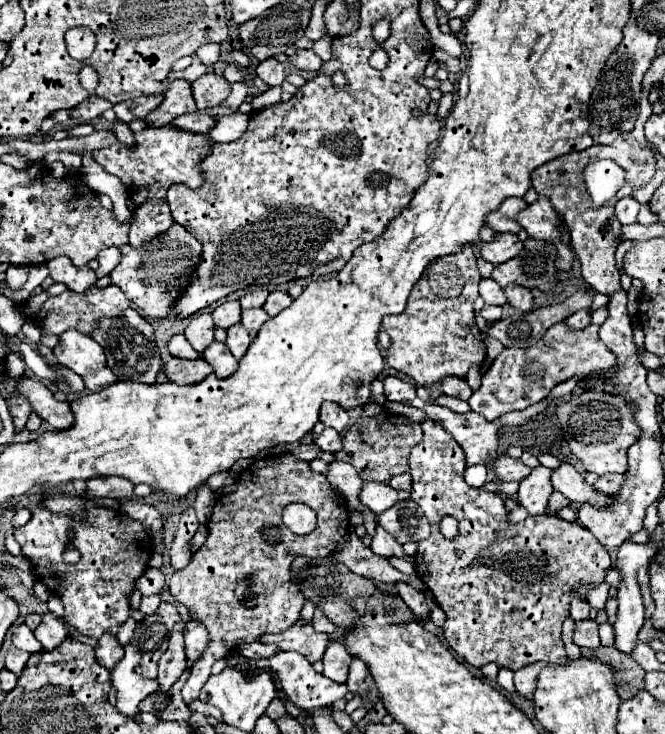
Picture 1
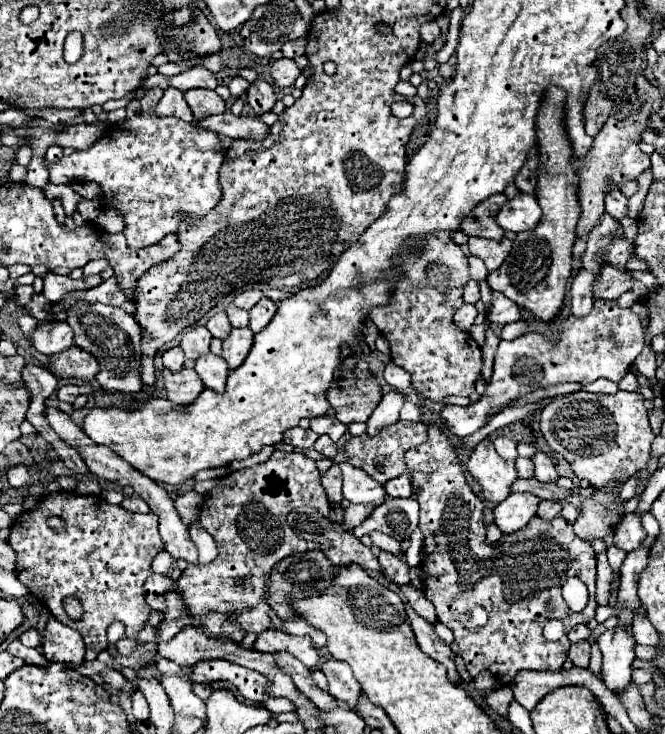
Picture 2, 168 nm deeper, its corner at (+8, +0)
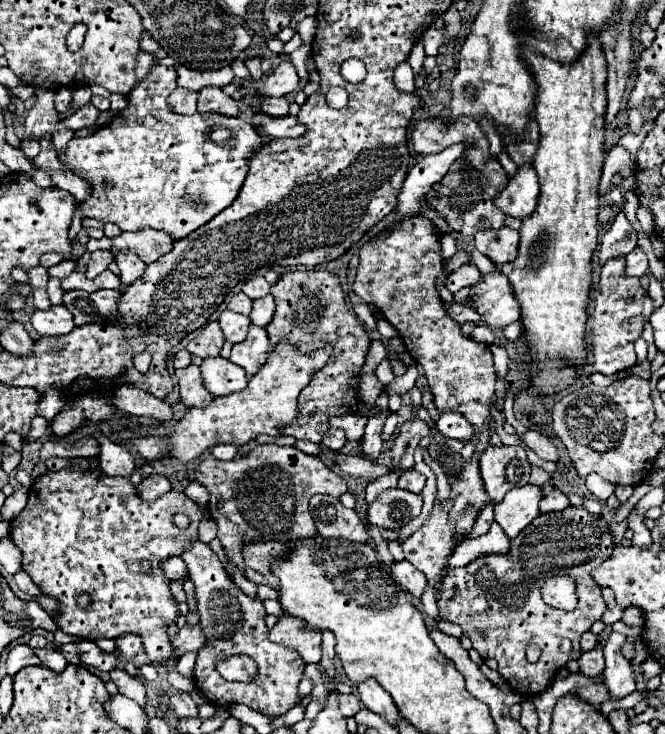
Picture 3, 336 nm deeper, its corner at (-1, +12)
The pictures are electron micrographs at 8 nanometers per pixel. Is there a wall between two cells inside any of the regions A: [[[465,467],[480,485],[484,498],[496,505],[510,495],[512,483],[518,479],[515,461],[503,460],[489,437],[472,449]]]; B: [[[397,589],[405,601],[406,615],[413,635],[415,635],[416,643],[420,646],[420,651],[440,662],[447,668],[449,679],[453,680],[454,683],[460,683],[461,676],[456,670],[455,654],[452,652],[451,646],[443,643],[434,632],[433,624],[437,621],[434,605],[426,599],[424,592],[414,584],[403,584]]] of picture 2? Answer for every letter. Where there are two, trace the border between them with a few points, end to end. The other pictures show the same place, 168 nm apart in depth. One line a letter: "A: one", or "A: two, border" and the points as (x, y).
A: one
B: two, border (405, 602), (419, 614), (432, 624)

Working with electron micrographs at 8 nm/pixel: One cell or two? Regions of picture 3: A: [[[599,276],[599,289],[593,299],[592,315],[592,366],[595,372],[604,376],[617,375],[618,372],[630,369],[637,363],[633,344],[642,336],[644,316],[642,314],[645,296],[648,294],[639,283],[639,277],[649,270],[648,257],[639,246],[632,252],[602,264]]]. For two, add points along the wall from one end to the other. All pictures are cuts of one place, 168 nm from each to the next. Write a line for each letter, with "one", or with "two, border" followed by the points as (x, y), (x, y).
A: two, border (626, 256), (624, 272), (629, 276), (638, 277)

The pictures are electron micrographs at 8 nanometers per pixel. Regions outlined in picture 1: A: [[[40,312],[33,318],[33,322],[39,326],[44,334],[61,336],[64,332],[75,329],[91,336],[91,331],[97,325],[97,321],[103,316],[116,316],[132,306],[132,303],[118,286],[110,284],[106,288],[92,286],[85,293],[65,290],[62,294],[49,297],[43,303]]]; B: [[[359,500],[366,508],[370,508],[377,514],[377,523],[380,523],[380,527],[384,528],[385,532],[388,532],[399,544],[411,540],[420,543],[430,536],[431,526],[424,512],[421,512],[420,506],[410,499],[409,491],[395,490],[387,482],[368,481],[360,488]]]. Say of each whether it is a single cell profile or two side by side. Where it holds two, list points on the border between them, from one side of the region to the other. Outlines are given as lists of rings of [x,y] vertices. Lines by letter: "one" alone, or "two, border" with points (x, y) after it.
A: one
B: two, border (409, 499), (398, 500), (377, 515)

